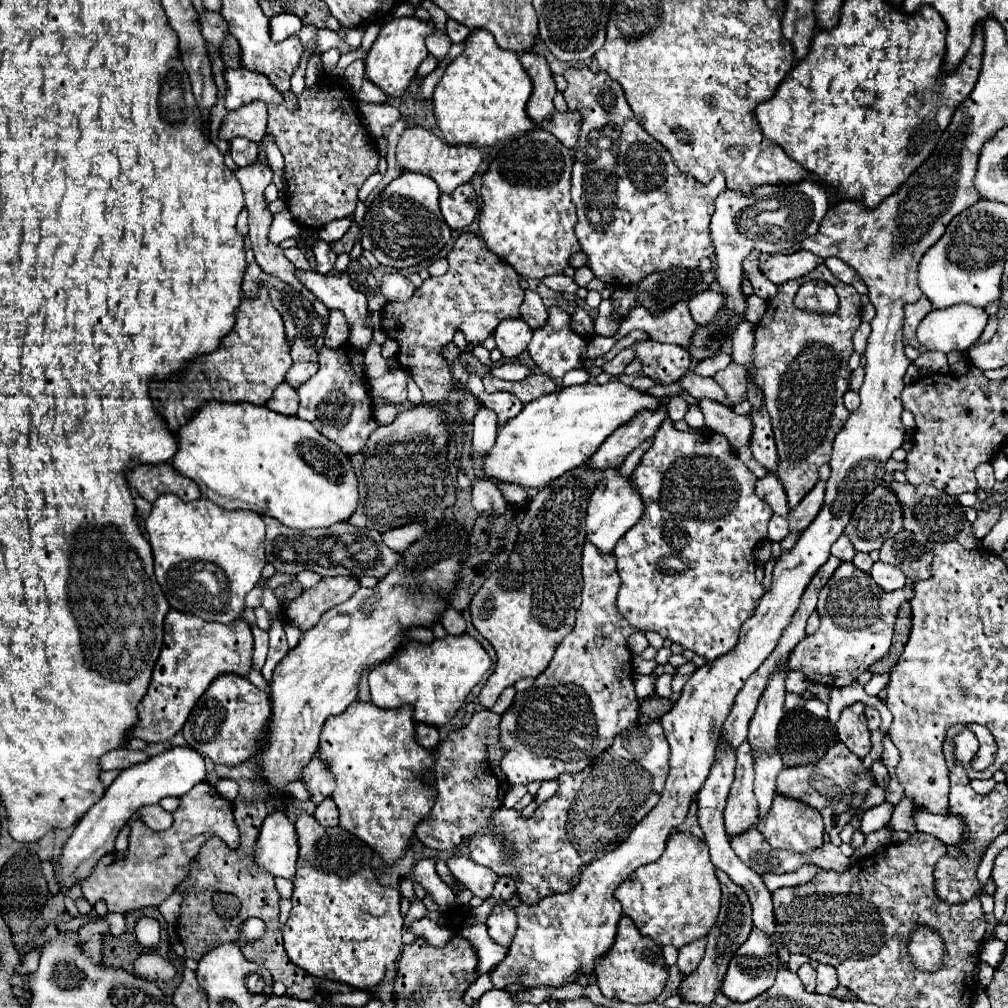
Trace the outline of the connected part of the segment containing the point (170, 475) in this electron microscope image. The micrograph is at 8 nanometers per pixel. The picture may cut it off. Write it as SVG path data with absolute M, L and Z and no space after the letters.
M142 464L136 470L128 472L128 482L148 502L154 502L160 494L176 494L184 502L192 502L202 496L196 482L178 474L170 464L162 466Z

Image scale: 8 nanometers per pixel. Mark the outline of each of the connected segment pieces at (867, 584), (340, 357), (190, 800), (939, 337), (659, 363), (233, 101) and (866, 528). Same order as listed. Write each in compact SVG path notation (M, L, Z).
M842 562L818 596L816 612L820 616L820 628L794 648L790 668L800 670L812 682L836 688L856 682L862 672L888 654L900 604L912 598L912 586L884 592L868 572L858 570L852 562Z
M348 344L336 350L322 346L318 356L320 370L298 388L298 418L312 422L320 434L340 444L344 454L356 454L364 448L368 436L378 428L372 414L372 398L368 396L366 388L364 354Z
M200 782L180 798L180 808L174 812L174 824L168 830L154 832L140 819L130 822L128 850L118 860L116 854L108 854L100 860L96 872L80 884L84 898L90 904L104 900L108 912L120 914L144 906L158 906L190 874L192 860L210 836L222 838L232 850L240 846L240 832L234 822L230 802L212 794L208 782Z
M954 304L942 310L932 310L918 326L918 342L926 350L964 352L984 332L988 314L984 308L970 304Z
M648 340L632 346L632 350L642 362L644 376L656 380L662 386L678 382L692 368L690 354L674 344L660 344Z
M226 68L224 80L226 80L224 106L228 110L236 110L254 100L262 102L282 100L282 94L276 92L276 88L272 88L266 76L252 72L248 68Z
M878 484L852 512L852 518L846 526L846 532L854 544L856 550L860 552L872 552L872 550L880 550L884 540L892 538L894 534L898 534L902 530L902 504L898 500L898 496L892 492L892 488L888 484Z

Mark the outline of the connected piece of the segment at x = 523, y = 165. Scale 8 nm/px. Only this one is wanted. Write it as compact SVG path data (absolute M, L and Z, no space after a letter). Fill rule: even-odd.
M524 52L520 62L534 86L528 100L528 118L534 122L534 130L506 140L484 172L478 226L480 236L496 256L508 262L520 276L542 280L544 276L560 274L568 266L568 258L580 252L574 236L576 206L570 200L572 154L556 136L542 130L542 120L554 114L552 98L556 94L546 58L536 52ZM526 136L532 138L530 146L524 144Z

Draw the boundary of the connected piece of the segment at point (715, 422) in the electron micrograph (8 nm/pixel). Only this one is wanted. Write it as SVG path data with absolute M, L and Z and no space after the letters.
M700 400L700 410L702 410L705 426L712 432L718 432L726 436L726 440L732 444L732 448L742 448L750 444L752 436L752 422L750 416L738 416L730 408L716 404L714 400Z

